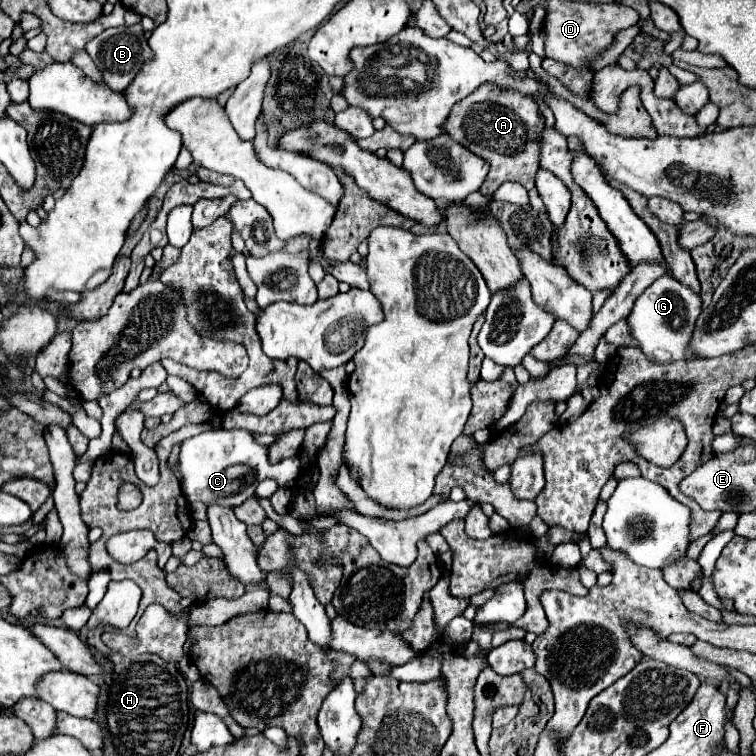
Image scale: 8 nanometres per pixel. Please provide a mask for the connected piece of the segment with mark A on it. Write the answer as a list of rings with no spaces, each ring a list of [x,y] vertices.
[[[481,84],[473,94],[453,106],[445,122],[445,130],[455,142],[489,162],[489,174],[479,190],[483,196],[491,196],[503,182],[513,180],[527,188],[531,200],[529,204],[535,210],[545,210],[535,190],[535,172],[539,168],[539,138],[543,128],[545,118],[533,98],[499,88],[497,84]]]

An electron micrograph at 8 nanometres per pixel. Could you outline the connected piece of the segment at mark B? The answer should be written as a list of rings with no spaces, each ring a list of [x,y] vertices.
[[[141,24],[135,26],[119,26],[119,28],[109,28],[105,30],[101,36],[95,36],[85,50],[89,52],[89,56],[93,58],[93,62],[97,64],[97,68],[101,70],[105,84],[111,90],[125,90],[129,86],[129,82],[135,78],[135,74],[139,72],[139,68],[143,66],[143,62],[151,56],[151,48],[147,44],[147,38],[143,36],[143,28]]]

